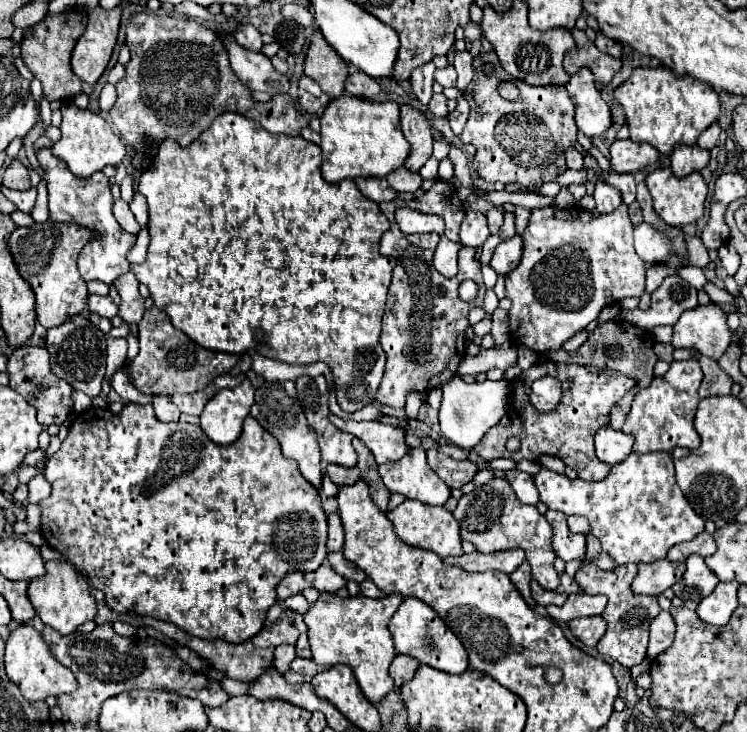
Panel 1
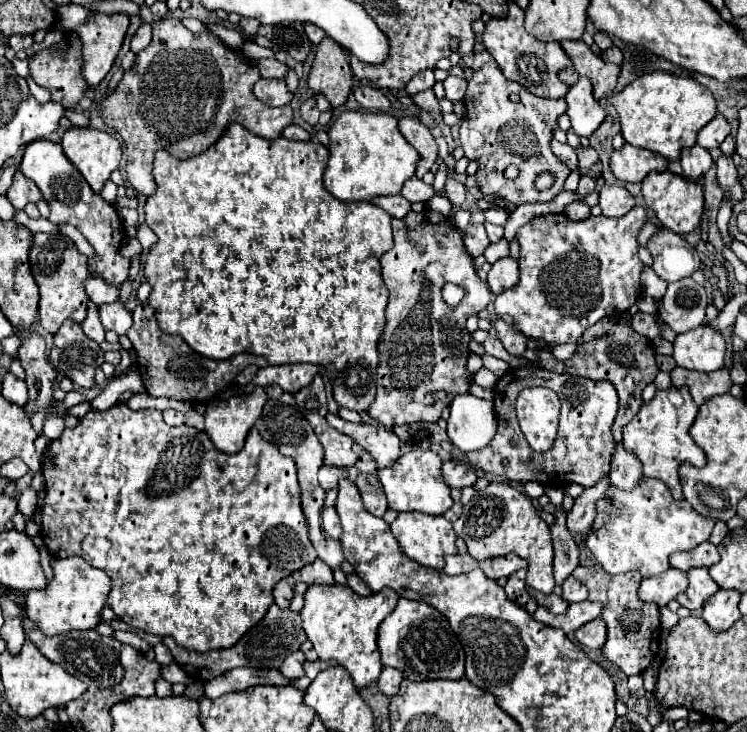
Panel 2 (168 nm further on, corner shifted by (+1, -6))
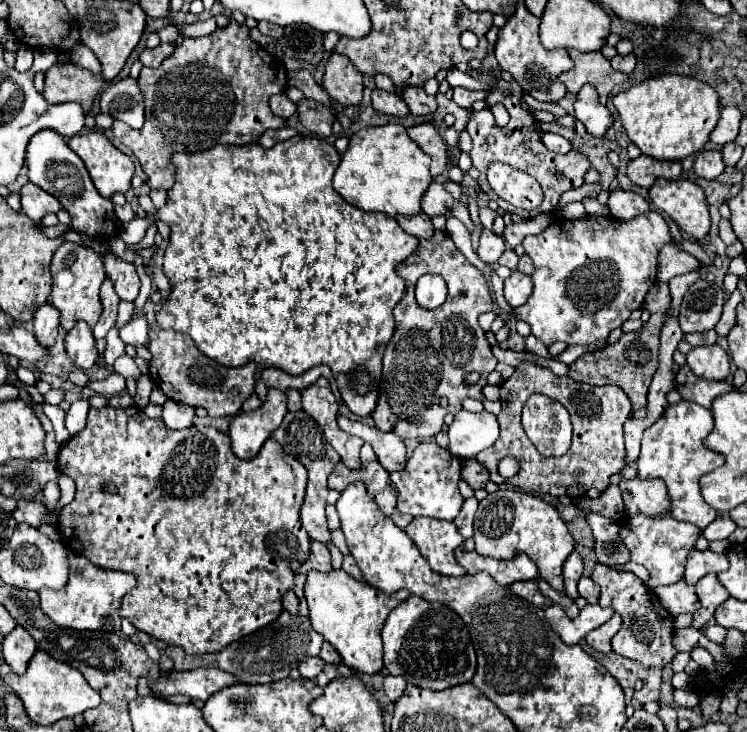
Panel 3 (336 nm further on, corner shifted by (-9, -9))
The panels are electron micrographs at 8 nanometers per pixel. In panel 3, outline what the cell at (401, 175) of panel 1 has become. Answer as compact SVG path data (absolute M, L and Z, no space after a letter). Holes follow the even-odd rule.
M433 182L429 186L429 190L425 192L423 202L421 202L423 212L429 214L431 218L439 216L439 214L445 214L451 206L453 206L453 196L445 190L443 184L437 184L437 182Z

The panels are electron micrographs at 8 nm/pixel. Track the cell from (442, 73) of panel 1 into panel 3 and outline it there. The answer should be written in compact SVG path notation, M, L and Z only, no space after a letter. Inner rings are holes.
M453 88L453 102L461 108L471 108L471 104L475 100L483 100L483 98L485 98L485 92L481 92L481 90L473 92L467 88Z

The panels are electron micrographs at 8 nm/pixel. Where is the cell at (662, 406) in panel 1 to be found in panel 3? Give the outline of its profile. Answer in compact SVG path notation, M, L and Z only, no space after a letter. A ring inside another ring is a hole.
M681 400L665 410L665 414L643 432L641 440L641 454L639 454L639 478L661 478L671 496L671 516L679 522L689 522L699 526L701 530L707 528L717 512L703 500L699 478L713 468L723 466L725 458L719 452L705 448L703 440L707 438L709 430L713 428L713 414L711 410L697 406L695 402Z

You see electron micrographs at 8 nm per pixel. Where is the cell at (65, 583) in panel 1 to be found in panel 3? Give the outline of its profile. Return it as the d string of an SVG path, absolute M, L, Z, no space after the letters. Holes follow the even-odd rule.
M71 554L69 556L71 574L69 582L63 590L39 590L41 594L41 608L43 612L59 626L73 628L73 630L103 630L103 632L115 632L121 634L121 616L119 606L123 596L135 588L137 580L129 572L121 570L107 570L101 566L95 566L83 556Z

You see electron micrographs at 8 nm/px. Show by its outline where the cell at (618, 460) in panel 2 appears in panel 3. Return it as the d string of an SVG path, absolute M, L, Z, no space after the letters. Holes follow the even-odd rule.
M621 480L619 488L627 516L645 514L649 518L661 518L671 512L671 500L663 480Z

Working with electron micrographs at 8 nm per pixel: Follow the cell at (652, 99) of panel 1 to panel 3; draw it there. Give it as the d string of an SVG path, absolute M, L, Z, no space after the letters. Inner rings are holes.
M665 74L643 80L633 88L613 96L619 120L629 140L645 154L657 160L683 160L697 154L709 140L709 134L719 122L719 96L705 82L689 76Z

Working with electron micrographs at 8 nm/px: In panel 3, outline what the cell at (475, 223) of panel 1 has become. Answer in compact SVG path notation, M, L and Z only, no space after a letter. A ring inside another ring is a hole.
M483 228L481 240L479 240L479 250L477 250L479 258L481 258L485 264L495 264L495 262L501 258L503 252L505 252L505 242L503 242L503 238L497 236L495 232Z

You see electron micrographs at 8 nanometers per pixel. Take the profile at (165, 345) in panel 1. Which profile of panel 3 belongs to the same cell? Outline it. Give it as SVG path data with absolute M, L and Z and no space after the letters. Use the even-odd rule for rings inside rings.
M151 328L151 342L147 346L153 354L149 364L151 380L175 402L183 402L187 406L203 406L211 418L237 414L243 402L255 392L255 364L227 368L217 362L211 362L205 354L201 354L191 342L187 334L179 332L165 332L161 328Z

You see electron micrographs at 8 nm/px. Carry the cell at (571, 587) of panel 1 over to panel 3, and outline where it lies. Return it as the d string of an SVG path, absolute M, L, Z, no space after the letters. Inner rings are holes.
M581 578L579 580L579 594L589 602L589 604L595 604L599 600L599 586L591 580L591 578Z

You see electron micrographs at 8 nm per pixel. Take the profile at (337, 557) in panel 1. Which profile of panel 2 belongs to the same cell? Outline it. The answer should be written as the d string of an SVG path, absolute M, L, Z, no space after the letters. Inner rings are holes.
M283 393L279 399L269 399L263 407L261 417L255 423L257 431L261 433L261 437L265 441L269 441L271 445L275 445L283 455L293 457L295 465L297 465L297 473L299 473L299 485L301 485L301 503L303 503L303 511L309 523L309 535L311 541L319 553L319 559L323 563L327 563L331 569L337 569L343 565L345 557L341 551L341 543L335 539L329 539L321 527L321 507L325 507L325 491L321 489L319 481L317 481L317 471L323 465L323 445L319 443L315 431L311 429L311 425L307 423L307 419L301 415L301 411L297 409L297 403L293 399L291 393Z

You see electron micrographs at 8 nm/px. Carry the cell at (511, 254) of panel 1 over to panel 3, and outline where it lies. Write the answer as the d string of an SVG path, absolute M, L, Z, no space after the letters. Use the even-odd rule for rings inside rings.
M517 270L505 280L505 300L513 308L517 308L519 304L525 304L531 296L531 290L533 290L531 278L525 274L519 274Z

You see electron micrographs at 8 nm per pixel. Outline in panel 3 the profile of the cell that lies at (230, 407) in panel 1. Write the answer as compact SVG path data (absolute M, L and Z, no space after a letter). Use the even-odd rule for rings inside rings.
M275 388L269 390L267 400L257 410L239 414L229 426L231 448L235 456L239 456L241 460L255 458L265 440L271 438L271 432L281 426L285 414L287 396Z

